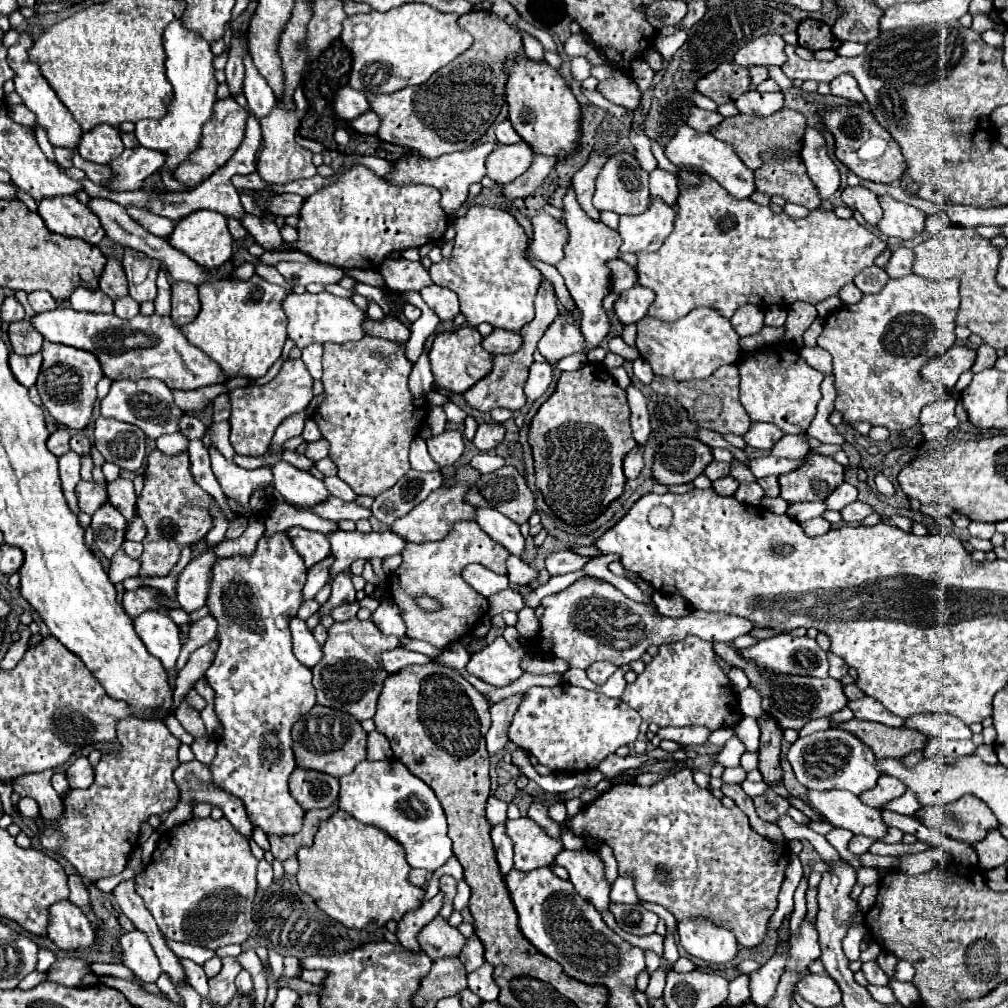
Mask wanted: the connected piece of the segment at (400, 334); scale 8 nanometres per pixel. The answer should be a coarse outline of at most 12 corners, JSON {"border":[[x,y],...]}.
{"border":[[366,320],[366,334],[392,342],[408,342],[410,330],[400,320]]}

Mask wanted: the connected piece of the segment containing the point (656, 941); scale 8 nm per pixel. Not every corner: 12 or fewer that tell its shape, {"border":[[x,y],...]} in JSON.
{"border":[[618,932],[630,944],[652,950],[662,956],[662,936],[648,934],[636,938],[626,932]]}

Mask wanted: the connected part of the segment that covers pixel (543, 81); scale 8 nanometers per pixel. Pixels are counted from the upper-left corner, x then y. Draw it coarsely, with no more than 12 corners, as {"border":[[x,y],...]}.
{"border":[[506,64],[508,120],[534,154],[570,156],[582,114],[560,72]]}

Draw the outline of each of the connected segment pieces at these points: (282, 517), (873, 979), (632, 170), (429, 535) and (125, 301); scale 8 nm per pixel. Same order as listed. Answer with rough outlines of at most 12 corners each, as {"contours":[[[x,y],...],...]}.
{"contours":[[[278,504],[268,512],[268,536],[290,526],[332,534],[336,522]],[[864,962],[862,972],[868,984],[886,986],[886,974],[876,962]],[[626,152],[596,178],[596,208],[648,210],[648,174]],[[470,466],[454,488],[438,488],[392,524],[408,542],[442,540],[458,520],[474,520],[464,492],[480,478]],[[130,296],[114,302],[114,314],[132,320],[140,312],[140,304]]]}

